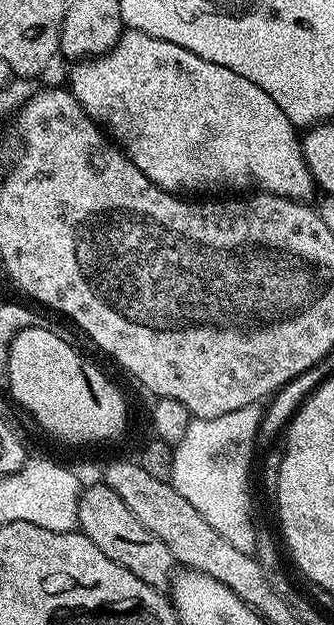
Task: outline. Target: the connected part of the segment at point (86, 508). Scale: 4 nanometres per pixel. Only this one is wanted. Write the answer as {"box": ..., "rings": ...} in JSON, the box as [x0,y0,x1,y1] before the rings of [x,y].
{"box":[78,481,174,589],"rings":[[[96,481],[93,487],[85,486],[81,490],[78,527],[87,539],[102,549],[102,553],[106,553],[106,557],[110,557],[110,561],[118,561],[118,565],[130,569],[130,573],[146,581],[146,585],[164,589],[171,584],[174,560],[170,549],[166,549],[166,545],[158,541],[158,537],[154,537],[154,533],[150,533],[138,517],[134,517],[134,513],[130,513],[130,509],[126,509],[126,501],[122,501],[122,497],[118,497],[118,493],[114,493],[114,489],[107,487],[103,481]]]}

